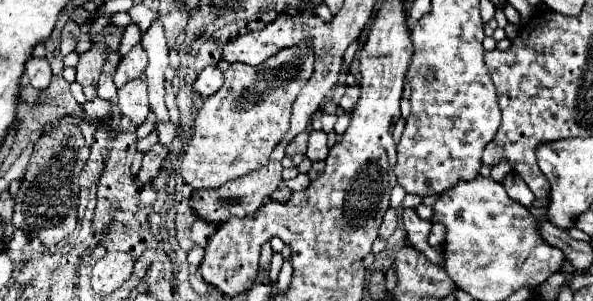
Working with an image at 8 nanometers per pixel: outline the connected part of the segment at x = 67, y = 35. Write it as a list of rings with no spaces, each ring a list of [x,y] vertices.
[[[68,19],[68,23],[62,29],[62,39],[60,39],[62,55],[68,55],[68,53],[74,51],[76,43],[78,43],[78,37],[80,37],[80,25],[74,19]]]

